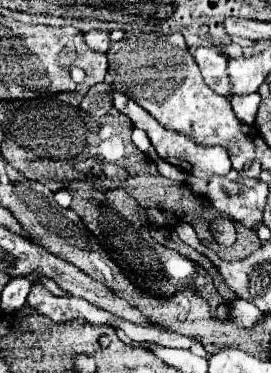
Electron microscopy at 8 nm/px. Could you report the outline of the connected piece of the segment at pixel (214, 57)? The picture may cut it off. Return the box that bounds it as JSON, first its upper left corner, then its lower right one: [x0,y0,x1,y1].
[193,48,231,96]

